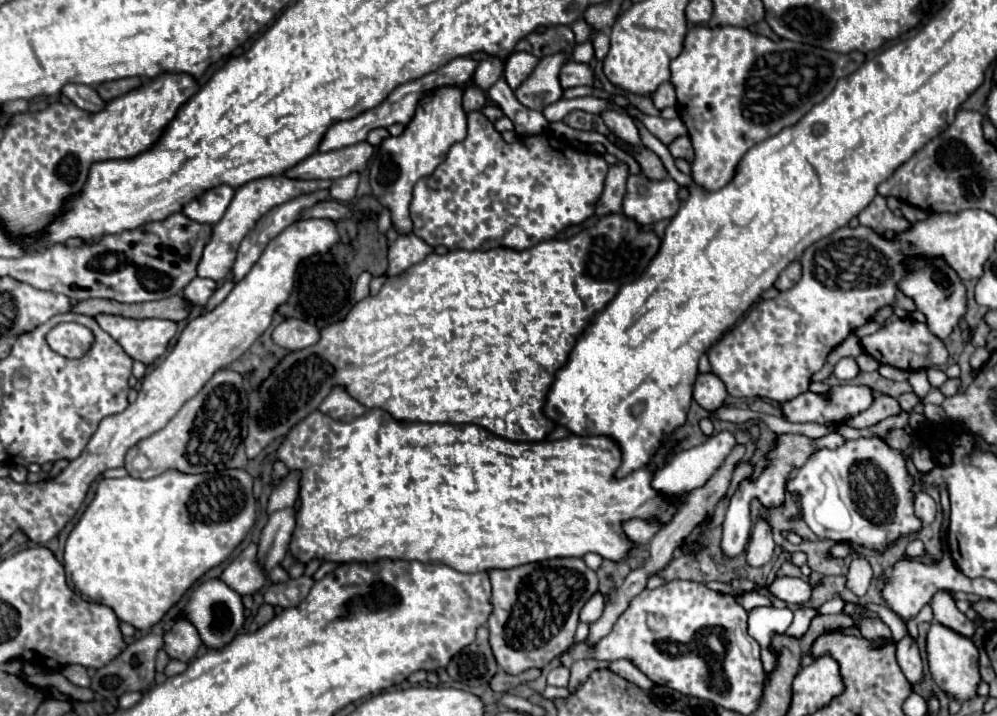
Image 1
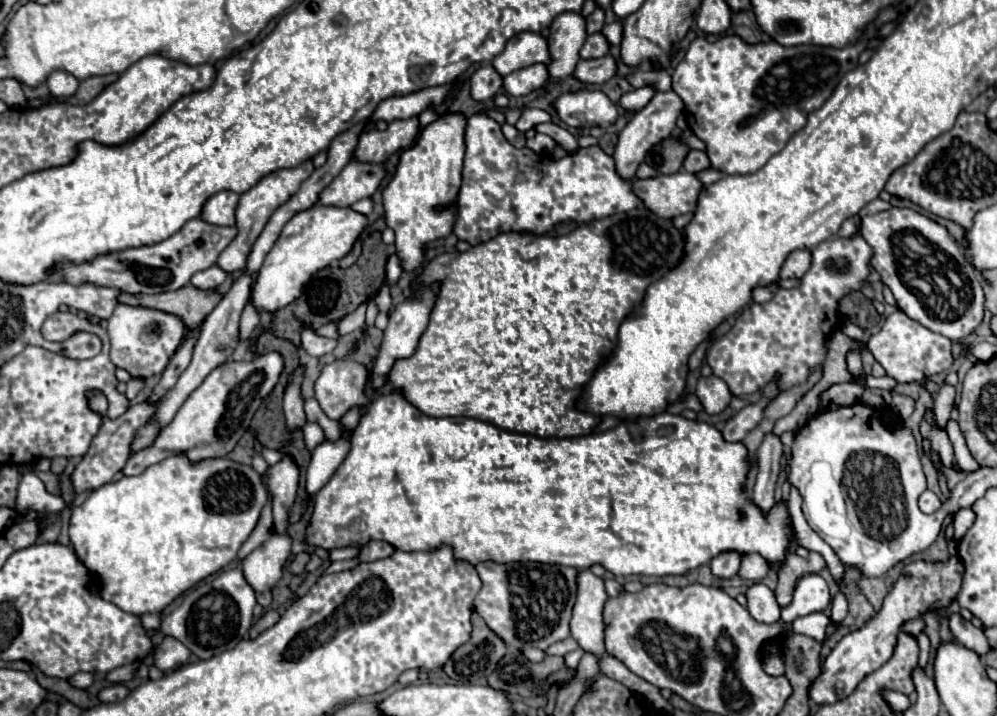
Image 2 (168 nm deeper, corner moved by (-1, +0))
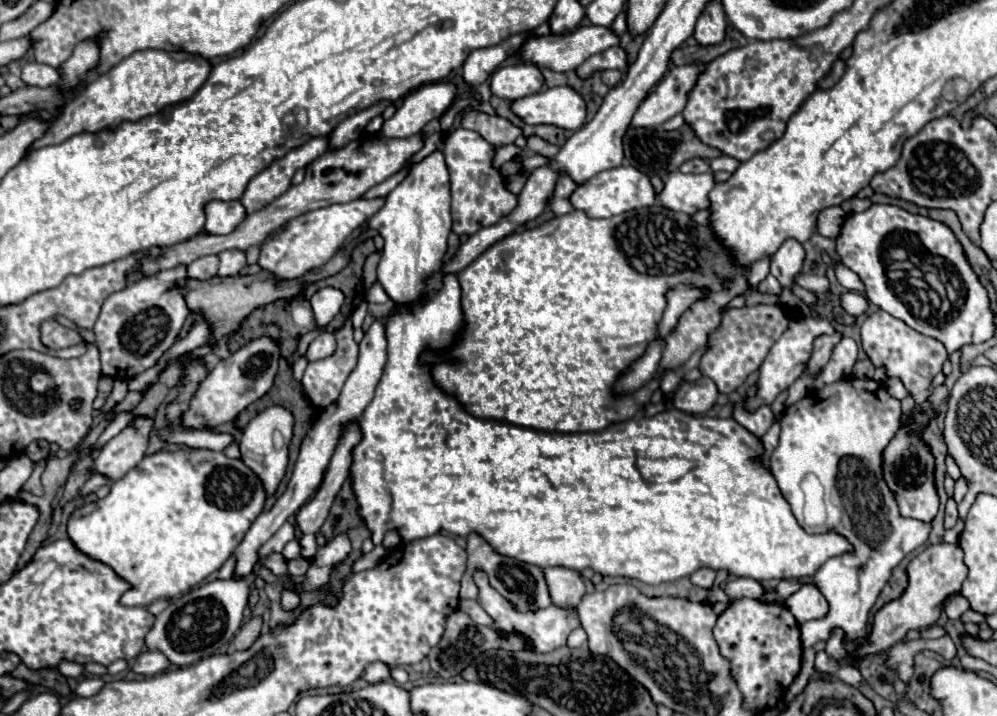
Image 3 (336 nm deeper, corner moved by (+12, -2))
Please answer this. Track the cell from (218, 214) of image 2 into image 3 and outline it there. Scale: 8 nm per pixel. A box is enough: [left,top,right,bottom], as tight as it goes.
[203,200,245,234]

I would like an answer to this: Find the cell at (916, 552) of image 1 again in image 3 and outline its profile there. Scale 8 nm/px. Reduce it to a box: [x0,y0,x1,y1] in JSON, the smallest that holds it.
[841,544,967,664]

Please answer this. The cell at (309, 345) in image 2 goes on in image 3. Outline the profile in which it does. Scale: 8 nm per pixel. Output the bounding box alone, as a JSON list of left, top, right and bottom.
[305,332,335,362]

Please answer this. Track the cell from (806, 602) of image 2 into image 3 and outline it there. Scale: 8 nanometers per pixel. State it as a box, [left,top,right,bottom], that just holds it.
[785,584,829,624]

